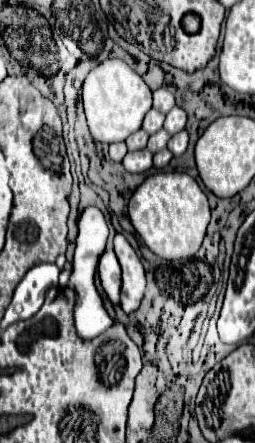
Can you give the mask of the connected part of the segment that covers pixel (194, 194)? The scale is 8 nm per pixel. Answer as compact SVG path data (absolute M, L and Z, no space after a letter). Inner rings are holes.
M159 171L149 175L129 199L129 219L143 243L163 259L191 259L201 247L211 219L209 203L199 183L181 171Z

